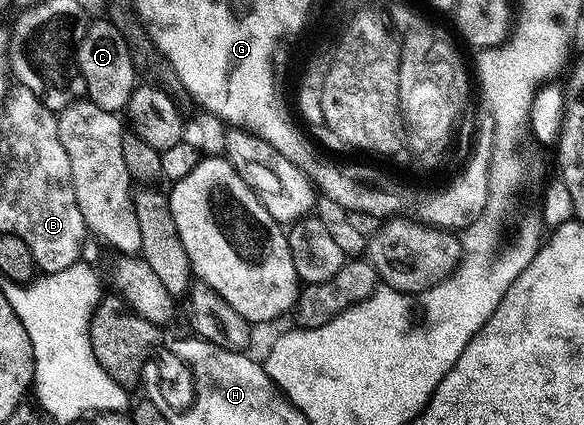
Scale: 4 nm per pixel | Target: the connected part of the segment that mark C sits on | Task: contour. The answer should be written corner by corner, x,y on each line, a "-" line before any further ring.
101,18
87,26
84,37
78,43
78,68
86,82
89,102
100,105
100,109
105,111
122,113
136,86
136,68
120,29
116,29
109,18

